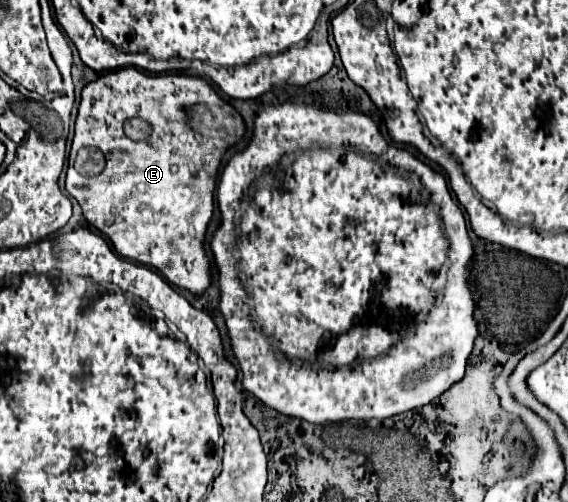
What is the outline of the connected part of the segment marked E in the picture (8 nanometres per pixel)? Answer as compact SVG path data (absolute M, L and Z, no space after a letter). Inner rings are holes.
M124 67L102 75L100 79L88 83L82 89L69 153L70 161L67 160L65 189L80 203L88 223L92 223L100 233L104 233L112 241L118 255L154 267L167 281L182 289L202 293L210 285L210 267L208 257L204 253L204 233L214 213L212 197L218 177L218 165L230 143L218 139L216 147L216 139L194 133L186 123L184 107L176 103L176 91L172 95L172 91L166 91L166 87L180 87L178 75L148 75L132 67ZM128 117L142 117L150 121L152 135L144 147L140 143L130 141L124 135L122 125ZM88 145L94 145L102 149L102 153L106 153L106 169L90 179L80 177L72 169L72 159L76 151Z

